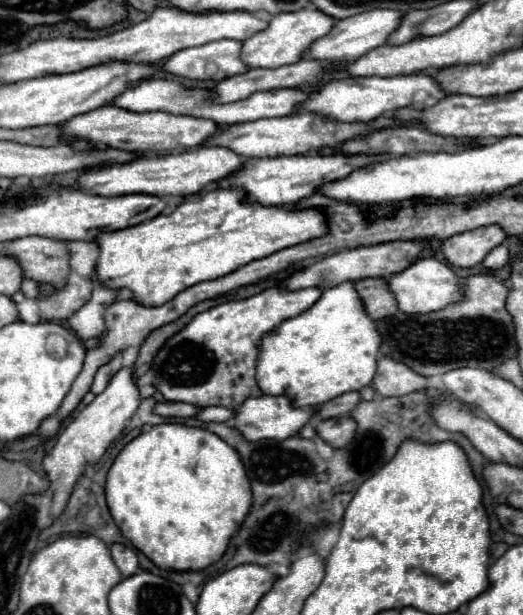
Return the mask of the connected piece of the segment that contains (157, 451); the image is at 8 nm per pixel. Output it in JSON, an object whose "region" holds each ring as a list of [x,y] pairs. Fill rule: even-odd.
{"region":[[[157,424],[125,444],[107,472],[105,496],[121,534],[161,570],[203,570],[227,550],[231,536],[245,520],[253,496],[239,454],[217,434],[185,424]]]}

